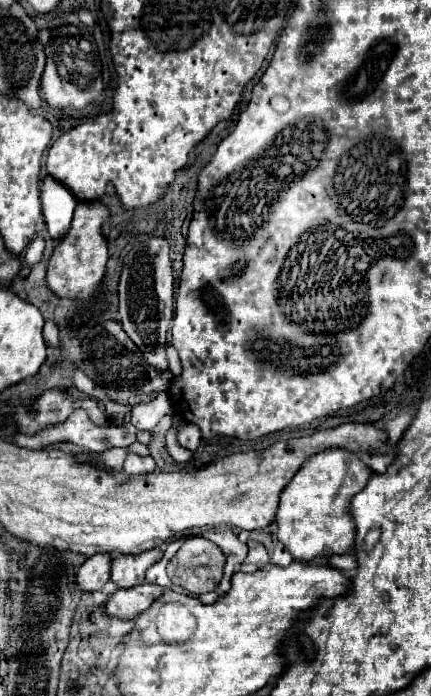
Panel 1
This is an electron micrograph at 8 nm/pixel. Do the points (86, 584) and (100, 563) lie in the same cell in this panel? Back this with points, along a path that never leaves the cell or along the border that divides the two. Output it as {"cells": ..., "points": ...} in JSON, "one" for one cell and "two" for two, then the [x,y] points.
{"cells":"one","points":[[89,566]]}

